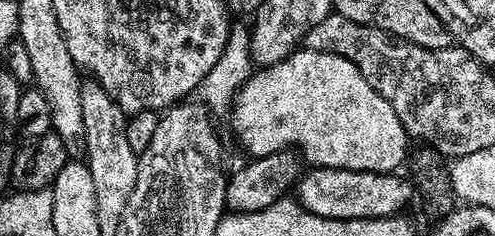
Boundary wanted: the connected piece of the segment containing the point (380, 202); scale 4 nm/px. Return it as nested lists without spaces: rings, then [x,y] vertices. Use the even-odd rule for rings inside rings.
[[[313,166],[301,173],[300,181],[294,187],[294,194],[303,210],[330,220],[393,217],[403,211],[400,209],[414,196],[411,181],[400,176],[402,175],[395,173]]]

